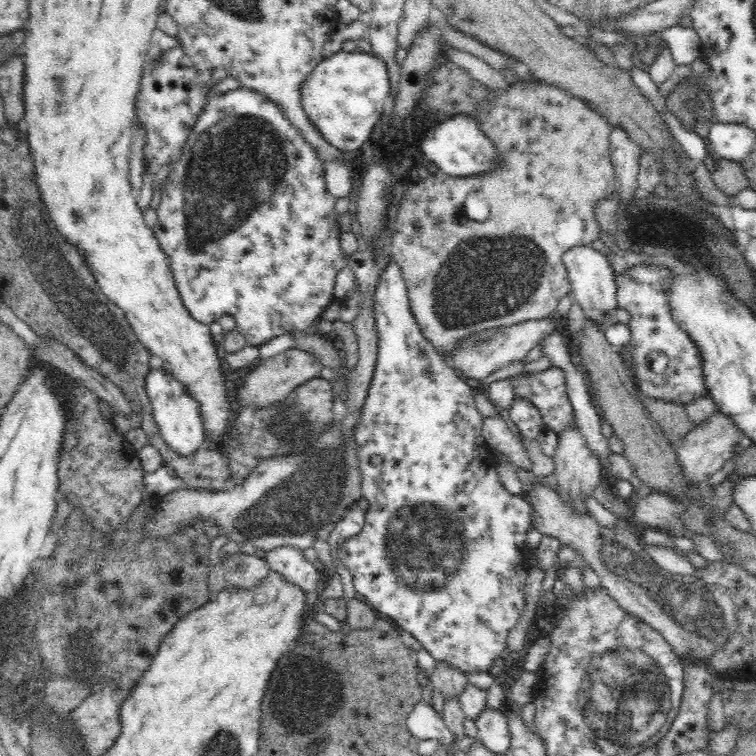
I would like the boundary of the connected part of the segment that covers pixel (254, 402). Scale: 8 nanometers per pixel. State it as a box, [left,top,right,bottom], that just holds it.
[234,346,324,408]

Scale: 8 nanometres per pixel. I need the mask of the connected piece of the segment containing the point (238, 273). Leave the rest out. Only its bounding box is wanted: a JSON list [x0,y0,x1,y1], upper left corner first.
[152,86,349,347]

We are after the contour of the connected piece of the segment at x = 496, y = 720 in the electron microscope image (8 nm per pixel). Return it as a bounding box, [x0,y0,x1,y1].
[475,708,510,754]

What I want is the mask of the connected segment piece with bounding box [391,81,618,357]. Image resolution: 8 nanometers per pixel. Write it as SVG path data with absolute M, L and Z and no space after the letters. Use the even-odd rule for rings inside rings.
M519 81L510 84L507 91L490 89L490 94L482 102L478 102L478 106L474 108L473 117L480 129L484 131L484 135L494 143L494 148L498 149L498 166L492 168L490 172L484 172L484 174L458 176L454 177L454 180L450 175L438 170L436 174L430 174L425 179L414 183L405 191L400 201L395 232L391 239L392 259L402 271L407 286L410 311L418 322L422 335L436 348L436 351L445 357L454 356L458 344L472 334L556 315L559 301L566 295L570 295L571 292L571 284L562 258L565 252L572 247L590 245L598 238L600 225L594 217L592 206L599 200L611 198L613 192L618 188L615 170L611 163L610 134L612 128L596 109L592 109L590 104L580 97L572 96L561 87L543 81L541 83ZM472 192L486 198L488 206L490 206L490 216L482 224L470 224L470 218L466 218L466 214L462 212L462 204L464 204L466 196Z

